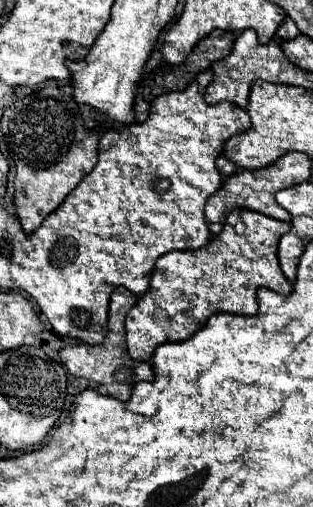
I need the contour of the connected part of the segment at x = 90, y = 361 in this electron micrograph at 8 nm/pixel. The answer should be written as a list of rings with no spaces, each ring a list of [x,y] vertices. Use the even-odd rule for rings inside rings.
[[[117,287],[111,295],[111,305],[109,305],[109,327],[107,327],[107,335],[105,341],[101,345],[71,345],[61,349],[61,361],[63,365],[69,369],[69,373],[77,375],[77,377],[85,377],[91,379],[99,385],[105,385],[109,395],[119,399],[119,401],[127,401],[131,397],[133,387],[139,381],[153,381],[153,367],[149,361],[135,361],[127,355],[127,347],[125,347],[125,315],[127,311],[137,303],[137,295],[131,293],[125,287]]]

